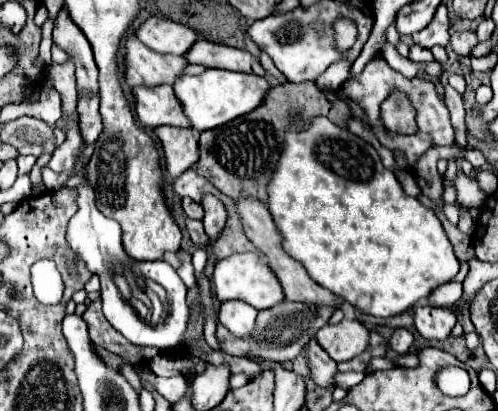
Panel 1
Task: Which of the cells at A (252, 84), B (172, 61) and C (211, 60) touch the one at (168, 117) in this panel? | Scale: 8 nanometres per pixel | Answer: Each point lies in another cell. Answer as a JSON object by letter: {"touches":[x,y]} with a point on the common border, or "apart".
{"A":{"touches":[180,106]},"B":{"touches":[152,86]},"C":"apart"}

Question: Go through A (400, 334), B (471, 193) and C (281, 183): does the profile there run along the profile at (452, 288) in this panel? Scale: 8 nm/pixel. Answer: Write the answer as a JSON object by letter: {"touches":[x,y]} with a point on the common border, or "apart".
{"A":"apart","B":"apart","C":{"touches":[437,286]}}

